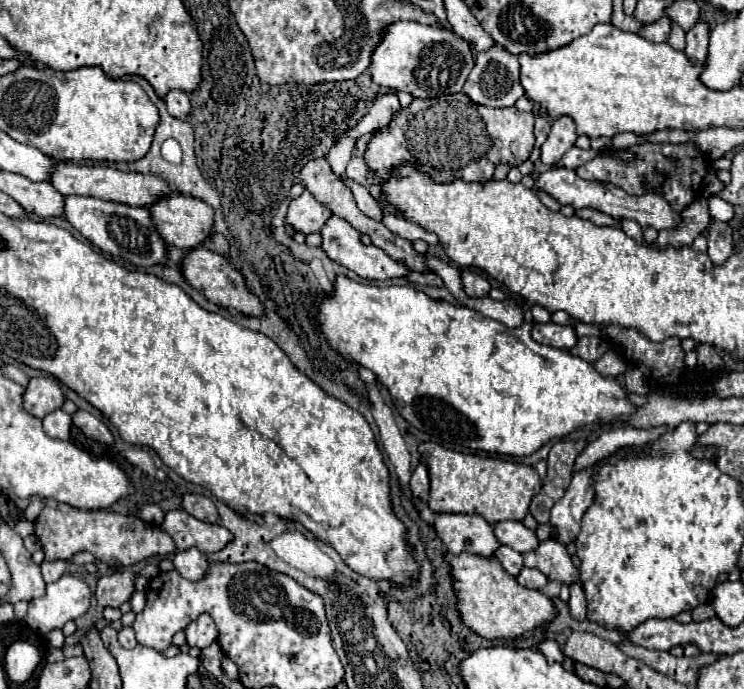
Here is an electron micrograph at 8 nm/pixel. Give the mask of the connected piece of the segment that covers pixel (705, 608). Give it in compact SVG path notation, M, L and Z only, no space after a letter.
M704 603L701 606L697 606L691 611L692 620L694 622L703 621L711 617L715 617L716 613L710 603Z

